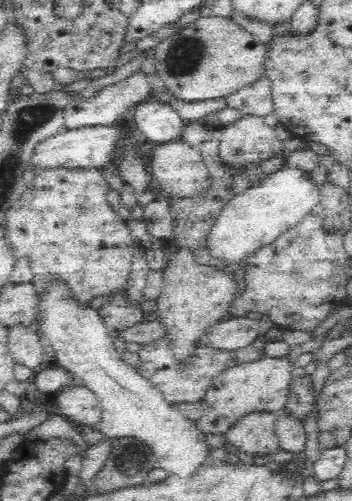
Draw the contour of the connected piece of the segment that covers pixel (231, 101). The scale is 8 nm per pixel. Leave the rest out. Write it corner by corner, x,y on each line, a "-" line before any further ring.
265,74
261,75
258,81
230,95
226,100
229,107
239,109
247,116
263,117
274,112
271,83

